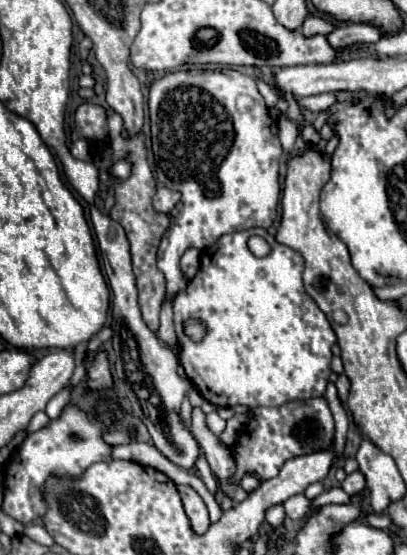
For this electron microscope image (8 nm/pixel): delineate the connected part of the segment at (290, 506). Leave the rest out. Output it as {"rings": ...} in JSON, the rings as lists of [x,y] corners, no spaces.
{"rings":[[[295,494],[293,498],[285,500],[283,502],[283,508],[285,508],[285,514],[291,518],[291,520],[303,520],[305,516],[309,516],[309,500],[303,496],[303,494]]]}

